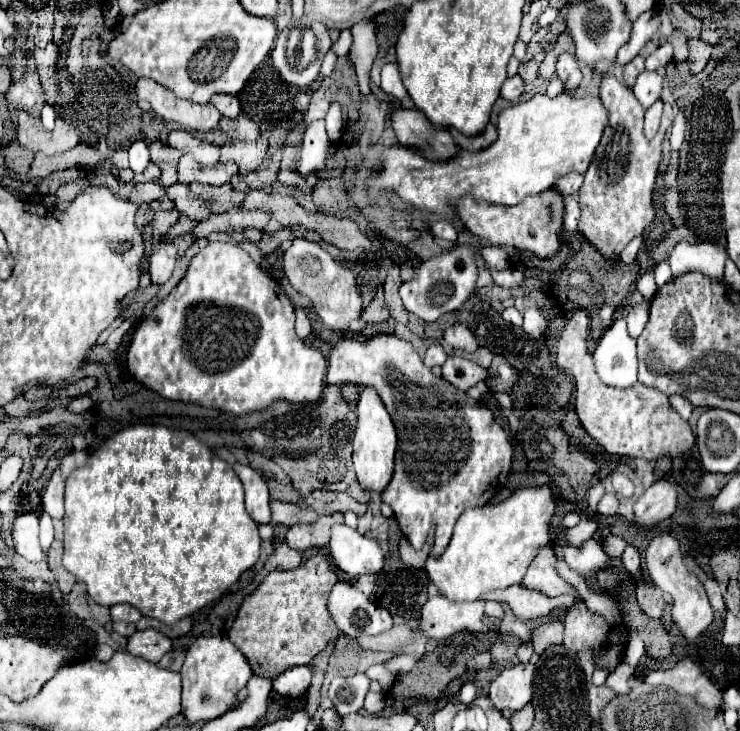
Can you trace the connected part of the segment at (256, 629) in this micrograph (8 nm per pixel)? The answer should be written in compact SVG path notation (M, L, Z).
M316 554L296 570L268 574L264 582L244 598L236 624L230 630L230 640L248 658L256 676L272 680L290 666L310 664L330 640L342 636L328 612L328 594L336 582L338 576L328 560Z

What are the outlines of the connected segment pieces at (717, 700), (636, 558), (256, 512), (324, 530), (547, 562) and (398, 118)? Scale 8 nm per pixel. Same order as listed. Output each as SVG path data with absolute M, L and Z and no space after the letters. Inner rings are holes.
M682 658L672 670L650 670L635 675L648 684L674 688L680 694L692 696L708 710L718 710L722 704L722 692L704 676L692 658Z
M628 546L622 554L622 564L630 574L638 574L640 572L640 554L634 546Z
M240 462L234 464L234 472L238 474L238 478L244 484L248 514L258 524L270 522L270 490L268 490L268 484L262 478L262 474L258 474L248 464L240 464Z
M336 512L330 518L314 522L314 524L294 524L294 526L290 526L290 530L286 534L286 544L298 552L304 552L308 548L324 548L330 542L332 524L343 521L343 514Z
M544 546L534 562L531 562L522 584L528 586L528 588L536 588L536 590L542 590L550 596L558 596L558 594L572 594L574 596L574 602L582 602L578 590L568 582L564 580L560 574L558 574L556 567L556 554L554 554L554 548L552 546ZM553 562L553 568L552 568Z
M396 106L390 116L390 126L400 144L420 148L430 160L448 160L458 152L450 132L446 128L436 128L420 110Z

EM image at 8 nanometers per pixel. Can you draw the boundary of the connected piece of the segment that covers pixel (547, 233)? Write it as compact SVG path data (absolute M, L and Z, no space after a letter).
M554 188L530 196L516 206L498 206L488 202L476 202L472 198L462 198L458 202L458 214L472 234L490 242L492 246L512 246L516 250L528 250L542 258L556 254L560 248L560 230L564 226L564 202L562 194Z

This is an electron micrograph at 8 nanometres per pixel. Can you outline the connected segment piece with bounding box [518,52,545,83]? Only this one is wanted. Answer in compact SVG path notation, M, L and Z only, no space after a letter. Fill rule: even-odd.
M539 52L533 57L532 60L521 62L518 69L518 74L523 78L525 83L532 82L538 77L539 68L544 57L545 53Z

